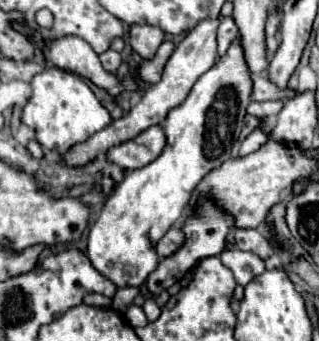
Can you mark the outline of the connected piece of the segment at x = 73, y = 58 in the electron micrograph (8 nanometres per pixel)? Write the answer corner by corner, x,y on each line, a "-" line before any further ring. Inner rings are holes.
63,36
63,38
51,40
47,46
47,60
51,60
61,70
69,70
83,78
89,78
93,84
97,84
99,88
105,88
115,98
121,90
137,88
133,76
125,76
125,80
119,82
115,74
109,74
101,66
95,50
79,36

